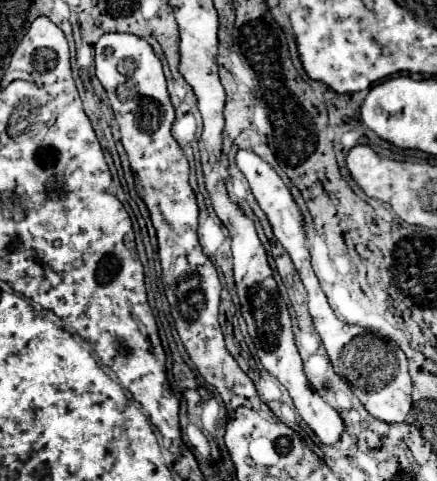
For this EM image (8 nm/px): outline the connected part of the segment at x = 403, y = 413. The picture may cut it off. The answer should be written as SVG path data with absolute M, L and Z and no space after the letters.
M393 342L391 354L395 354L395 374L391 374L391 382L383 382L383 386L375 390L367 390L363 382L355 382L355 396L365 406L365 410L383 422L405 422L411 410L411 378L407 372L407 358L403 350Z

